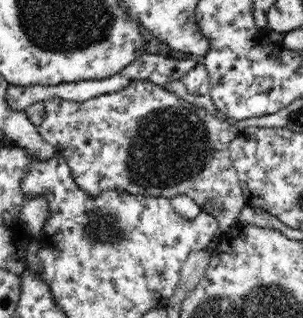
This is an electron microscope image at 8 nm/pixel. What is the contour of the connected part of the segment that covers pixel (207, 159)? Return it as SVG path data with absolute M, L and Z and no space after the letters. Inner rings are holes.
M135 80L118 92L101 94L84 102L61 98L45 101L42 124L37 130L64 157L76 184L90 196L95 197L105 190L164 198L186 195L198 203L202 213L216 218L221 233L236 225L246 198L228 148L226 154L218 152L206 132L204 116L207 114L206 109L182 100L166 88L150 81Z

